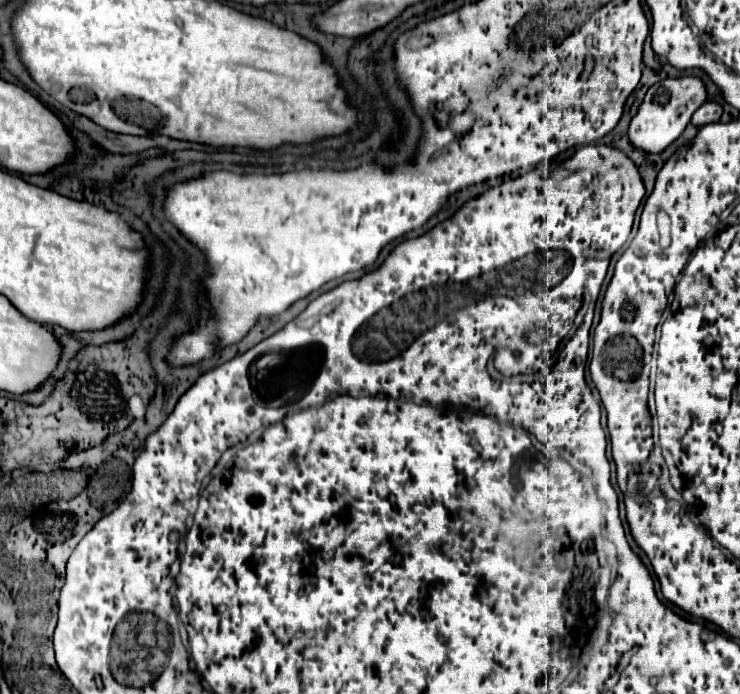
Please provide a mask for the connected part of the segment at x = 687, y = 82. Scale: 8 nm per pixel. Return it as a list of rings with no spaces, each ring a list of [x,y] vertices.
[[[677,77],[655,83],[653,87],[649,87],[637,115],[629,125],[631,143],[647,153],[661,153],[685,131],[691,121],[691,115],[705,103],[705,99],[707,89],[699,77]]]

